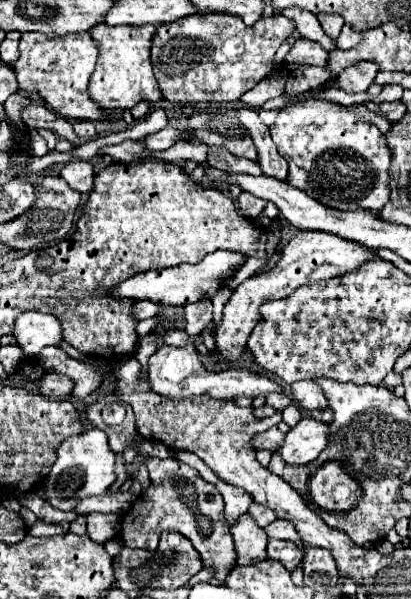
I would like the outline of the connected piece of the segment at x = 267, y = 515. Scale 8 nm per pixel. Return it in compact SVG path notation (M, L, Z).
M256 501L250 505L248 513L256 519L256 523L258 523L260 527L266 527L266 525L270 525L272 521L276 521L276 519L278 519L278 517L276 517L276 513L274 513L272 509L268 509L268 507L264 507L264 505L256 503Z

